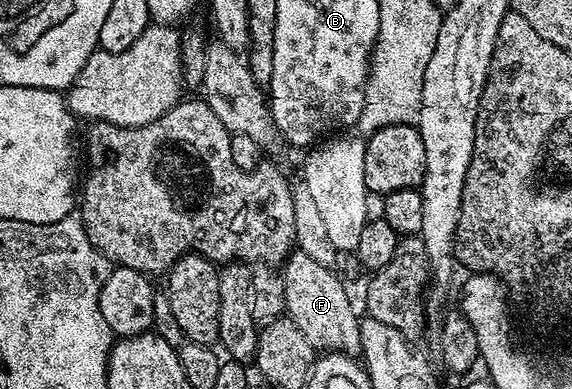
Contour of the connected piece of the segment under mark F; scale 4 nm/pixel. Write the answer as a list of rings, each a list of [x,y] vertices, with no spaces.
[[[294,250],[282,265],[282,275],[286,286],[287,319],[302,330],[302,335],[310,346],[324,352],[347,352],[356,354],[360,351],[360,322],[352,309],[352,300],[344,289],[344,284],[332,273],[333,269],[322,262],[314,262],[310,254]]]

